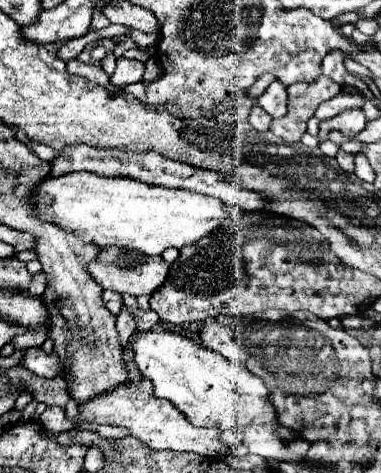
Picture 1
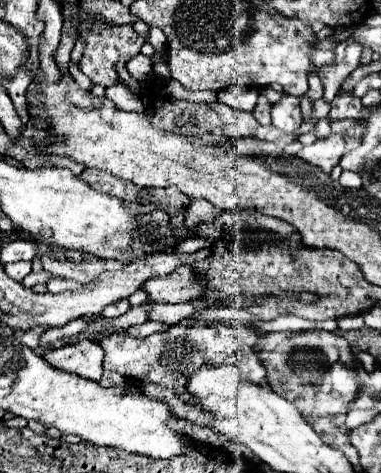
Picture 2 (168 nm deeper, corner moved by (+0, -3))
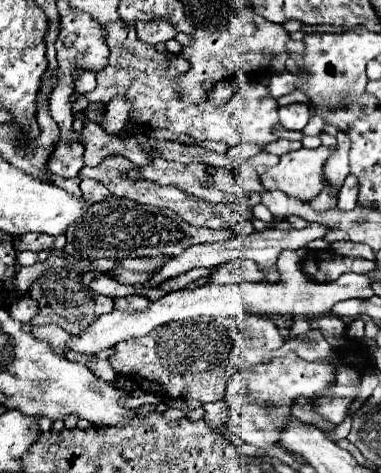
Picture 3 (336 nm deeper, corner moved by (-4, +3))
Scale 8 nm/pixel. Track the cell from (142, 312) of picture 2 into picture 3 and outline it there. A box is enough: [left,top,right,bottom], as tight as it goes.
[32,323,72,353]

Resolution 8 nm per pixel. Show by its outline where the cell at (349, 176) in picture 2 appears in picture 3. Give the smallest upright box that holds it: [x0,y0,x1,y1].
[337,177,358,211]

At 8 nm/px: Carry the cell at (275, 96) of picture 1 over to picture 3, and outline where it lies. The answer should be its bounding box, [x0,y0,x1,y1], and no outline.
[278,103,310,131]

